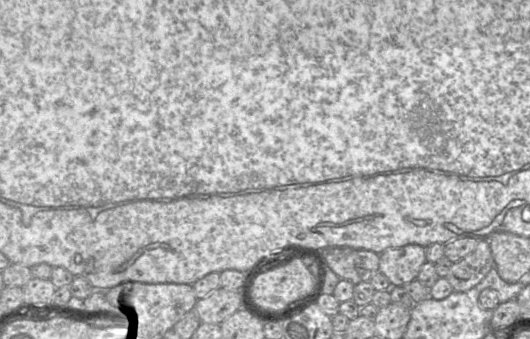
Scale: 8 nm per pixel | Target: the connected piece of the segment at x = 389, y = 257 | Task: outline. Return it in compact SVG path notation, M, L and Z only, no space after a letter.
M420 245L389 248L379 254L379 272L392 286L404 286L417 278L426 261L425 248Z

